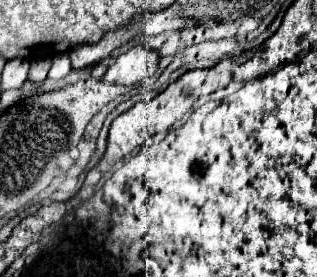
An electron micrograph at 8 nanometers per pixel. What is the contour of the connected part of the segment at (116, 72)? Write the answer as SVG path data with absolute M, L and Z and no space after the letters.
M133 46L121 54L105 72L103 80L109 84L133 86L155 74L159 64L159 52L151 46Z

